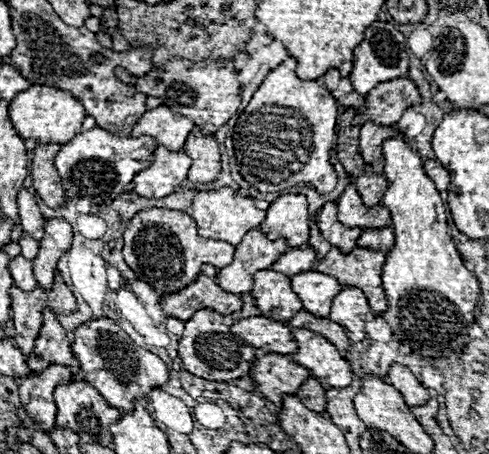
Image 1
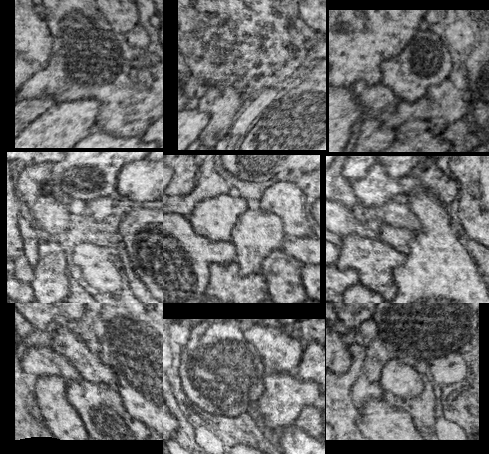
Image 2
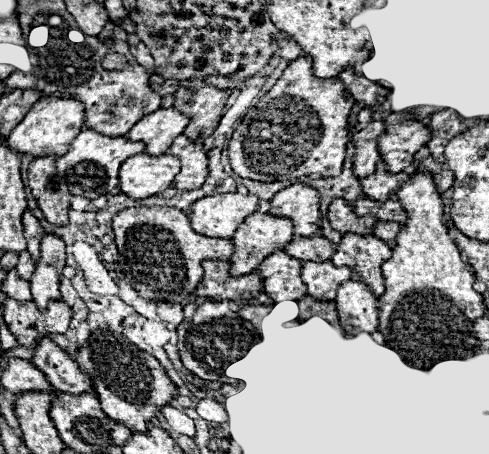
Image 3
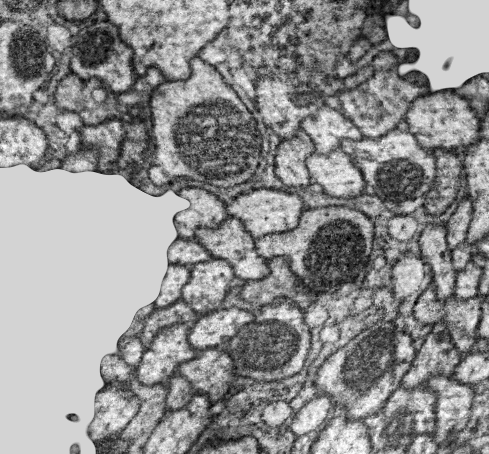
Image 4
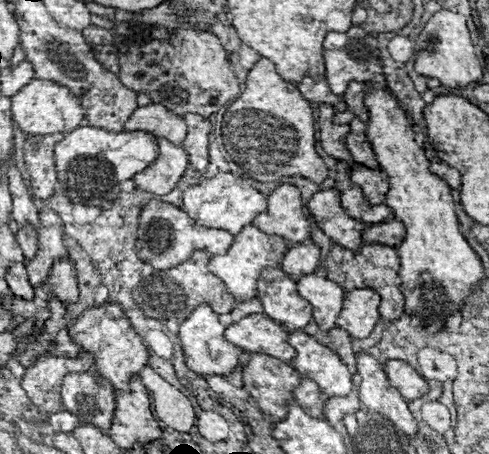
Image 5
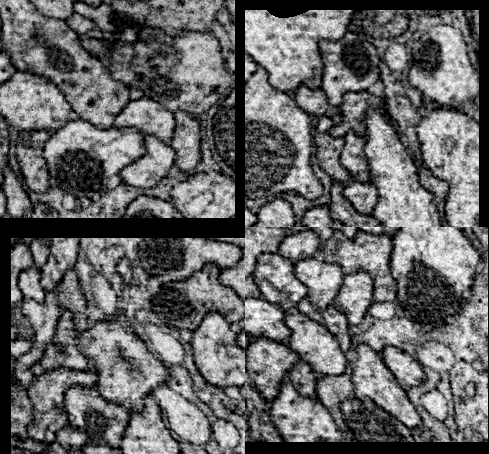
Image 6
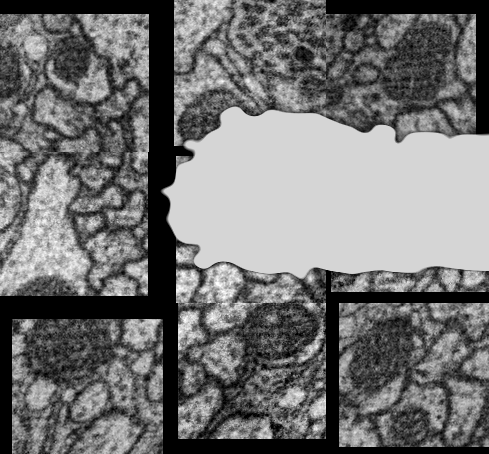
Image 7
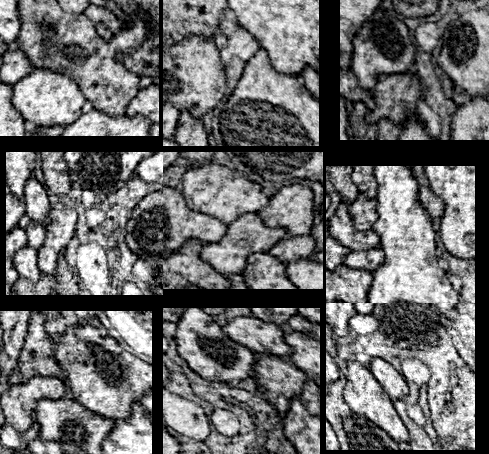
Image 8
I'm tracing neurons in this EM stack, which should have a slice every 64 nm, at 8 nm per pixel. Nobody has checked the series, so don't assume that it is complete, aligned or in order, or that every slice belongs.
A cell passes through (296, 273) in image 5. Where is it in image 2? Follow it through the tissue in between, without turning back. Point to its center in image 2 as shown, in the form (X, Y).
(314, 251)

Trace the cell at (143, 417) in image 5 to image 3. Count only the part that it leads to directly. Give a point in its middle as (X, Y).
(156, 453)

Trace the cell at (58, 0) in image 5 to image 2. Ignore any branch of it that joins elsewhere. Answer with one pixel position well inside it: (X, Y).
(123, 14)

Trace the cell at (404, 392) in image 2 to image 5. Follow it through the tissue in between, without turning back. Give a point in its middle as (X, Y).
(413, 387)

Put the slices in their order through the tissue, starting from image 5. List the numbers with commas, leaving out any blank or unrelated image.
5, 6, 8, 1, 4, 7, 3, 2

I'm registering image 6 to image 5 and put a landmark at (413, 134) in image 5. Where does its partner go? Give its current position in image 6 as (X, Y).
(402, 147)

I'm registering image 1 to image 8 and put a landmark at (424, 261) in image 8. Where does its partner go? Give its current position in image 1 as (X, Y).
(437, 239)

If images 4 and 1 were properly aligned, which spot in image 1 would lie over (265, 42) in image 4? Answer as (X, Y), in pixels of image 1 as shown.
(225, 42)

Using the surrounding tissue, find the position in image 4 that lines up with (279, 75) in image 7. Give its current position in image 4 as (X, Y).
(268, 81)

